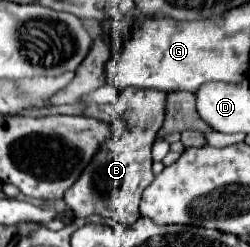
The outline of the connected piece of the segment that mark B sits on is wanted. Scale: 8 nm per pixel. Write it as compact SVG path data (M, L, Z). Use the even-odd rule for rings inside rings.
M125 88L121 90L121 96L115 104L91 104L83 110L83 114L109 124L117 124L119 128L115 128L113 136L101 144L85 172L81 172L81 178L77 178L77 182L65 192L65 202L79 218L99 214L129 226L139 220L141 194L153 182L151 146L165 120L165 92Z

